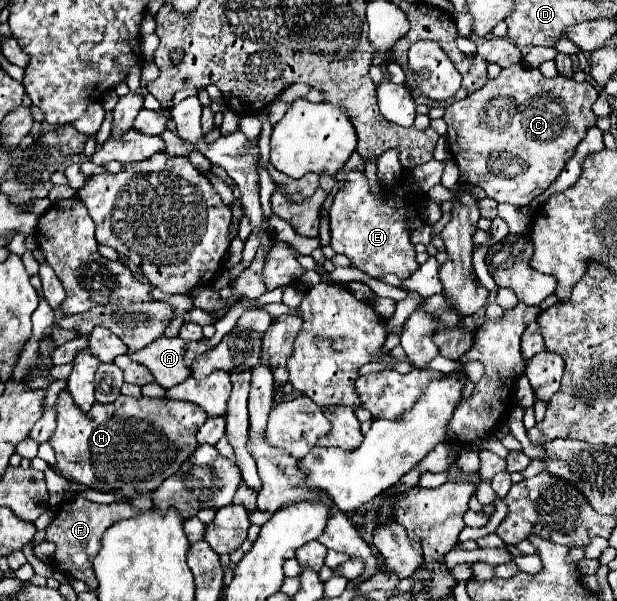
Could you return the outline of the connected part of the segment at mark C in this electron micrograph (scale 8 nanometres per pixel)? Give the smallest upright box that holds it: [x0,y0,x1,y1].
[443,63,599,207]

